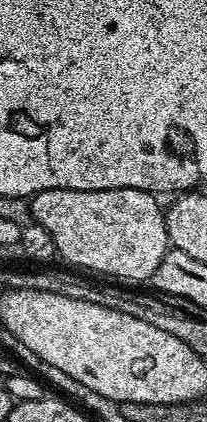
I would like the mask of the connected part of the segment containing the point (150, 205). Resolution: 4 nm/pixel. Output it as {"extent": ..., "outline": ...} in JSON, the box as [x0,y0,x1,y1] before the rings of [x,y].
{"extent":[28,189,171,282],"outline":[[[48,189],[36,193],[28,205],[33,212],[32,220],[43,226],[47,235],[51,235],[57,248],[57,257],[65,260],[66,266],[78,265],[81,269],[106,273],[121,281],[148,282],[155,275],[155,267],[163,263],[163,255],[171,248],[165,226],[165,209],[157,206],[157,201],[154,194],[142,189]]]}

